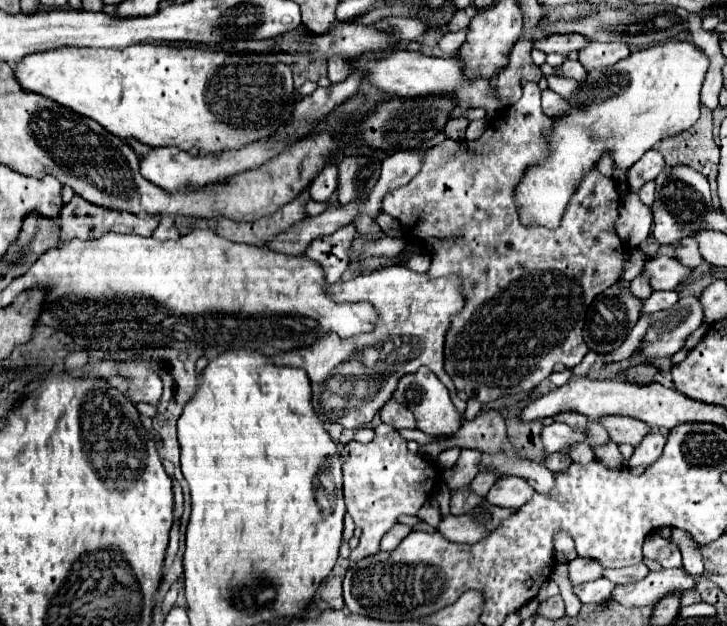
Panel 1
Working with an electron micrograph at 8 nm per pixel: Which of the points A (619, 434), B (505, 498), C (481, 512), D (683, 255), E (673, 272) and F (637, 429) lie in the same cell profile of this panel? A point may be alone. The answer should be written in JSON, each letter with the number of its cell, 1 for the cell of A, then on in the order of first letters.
{"A":1,"B":2,"C":3,"D":4,"E":5,"F":1}

